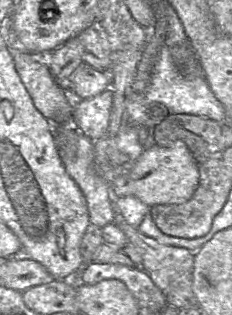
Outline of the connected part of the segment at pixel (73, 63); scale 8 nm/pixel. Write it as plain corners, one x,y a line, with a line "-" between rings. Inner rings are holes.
74,37
47,54
47,66
55,82
65,91
71,92
72,74
83,62
83,47

